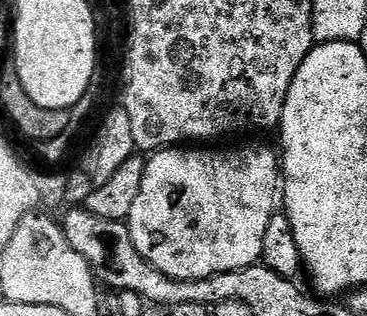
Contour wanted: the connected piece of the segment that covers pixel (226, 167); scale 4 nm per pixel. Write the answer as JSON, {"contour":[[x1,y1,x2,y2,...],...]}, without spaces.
{"contour":[[242,146,239,150,206,150,210,148,167,148,149,155,144,172,144,184,140,184,140,196,136,196,136,204,132,204,129,216,131,223,138,222,136,241,140,256,151,262,164,276,172,276,176,280,200,280,208,276,216,276,220,272,232,272,240,268,255,265,262,257,264,231,268,229,268,220,276,213,280,202,280,154,270,146]]}

